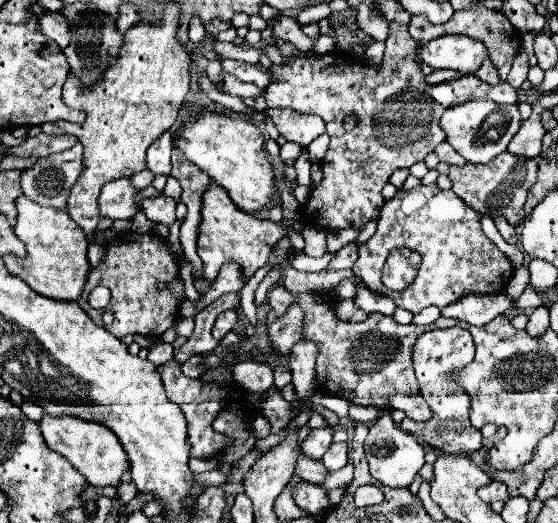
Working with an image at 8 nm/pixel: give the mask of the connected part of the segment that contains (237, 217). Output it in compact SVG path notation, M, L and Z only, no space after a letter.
M209 184L207 192L203 194L203 210L201 210L201 224L199 224L199 236L197 236L197 254L203 260L203 276L211 282L215 280L219 268L223 262L233 260L243 266L245 276L253 276L255 270L265 266L271 248L291 232L303 232L303 224L299 220L287 220L283 218L279 224L271 220L259 220L253 214L247 214L243 210L237 210L237 206L231 202L229 194L217 186Z

